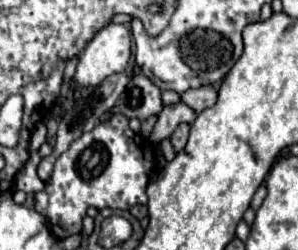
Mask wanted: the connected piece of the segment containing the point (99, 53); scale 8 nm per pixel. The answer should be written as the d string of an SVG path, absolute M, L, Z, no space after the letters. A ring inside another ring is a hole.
M123 24L103 26L79 54L75 82L97 86L107 76L125 70L131 56L131 34Z

